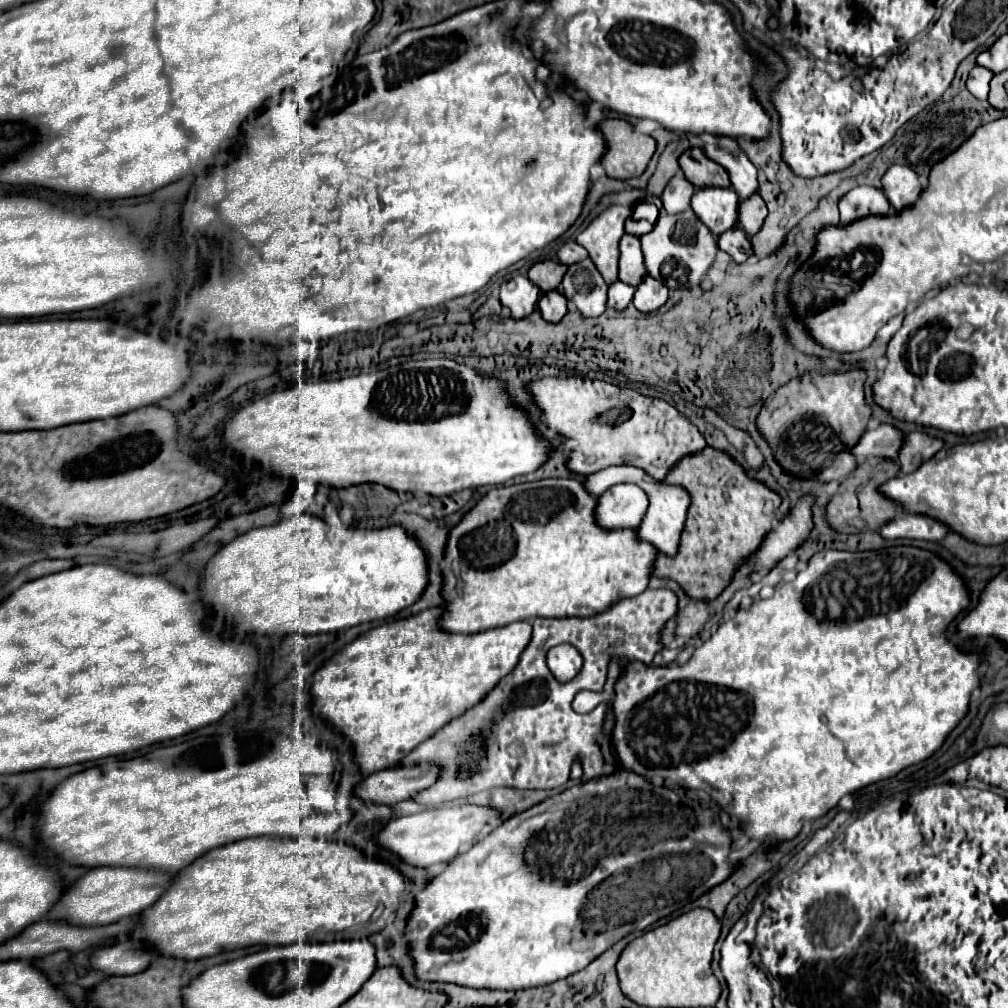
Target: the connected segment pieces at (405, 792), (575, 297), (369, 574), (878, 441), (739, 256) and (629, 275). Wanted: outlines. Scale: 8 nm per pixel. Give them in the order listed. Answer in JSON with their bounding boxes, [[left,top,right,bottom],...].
[[355,765,437,805],[561,259,607,317],[199,513,427,635],[853,425,901,459],[717,227,753,263],[619,233,645,287]]

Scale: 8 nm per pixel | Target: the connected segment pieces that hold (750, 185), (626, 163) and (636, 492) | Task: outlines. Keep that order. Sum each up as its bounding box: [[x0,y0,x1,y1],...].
[[703,135,759,199],[597,119,655,177],[595,483,649,531]]

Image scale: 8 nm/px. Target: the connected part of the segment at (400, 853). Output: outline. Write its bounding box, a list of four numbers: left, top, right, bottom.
[375,805,501,867]

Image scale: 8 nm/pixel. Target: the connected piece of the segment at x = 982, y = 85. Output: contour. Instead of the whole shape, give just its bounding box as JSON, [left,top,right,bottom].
[965,67,993,99]

